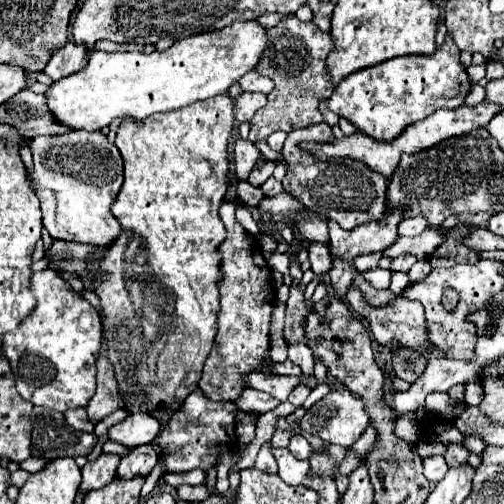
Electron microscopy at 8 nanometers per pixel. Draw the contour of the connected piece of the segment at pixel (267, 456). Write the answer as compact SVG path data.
M265 442L257 454L257 460L255 460L255 468L263 470L263 472L277 472L277 462L273 460L273 446L271 442Z

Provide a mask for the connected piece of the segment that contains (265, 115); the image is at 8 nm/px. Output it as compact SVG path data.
M289 16L287 20L279 22L269 30L269 44L267 44L267 56L263 56L263 62L255 68L259 74L271 78L275 82L273 92L267 96L269 102L251 118L251 132L249 140L265 140L271 132L277 130L297 130L315 122L323 122L325 116L319 112L319 102L329 98L335 90L335 84L331 82L329 70L327 70L327 56L333 50L333 40L329 34L319 30L315 24L305 24L297 20L295 16Z

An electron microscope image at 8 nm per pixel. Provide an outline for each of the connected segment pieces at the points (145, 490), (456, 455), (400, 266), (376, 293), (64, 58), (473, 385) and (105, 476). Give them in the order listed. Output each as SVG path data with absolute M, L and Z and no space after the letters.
M160 454L156 466L145 479L145 483L140 492L141 497L147 496L154 489L158 478L162 474L161 468L162 465L165 463L164 459L165 456L163 454Z
M449 444L447 446L447 454L445 454L445 460L453 466L461 466L461 464L467 464L467 458L469 458L469 450L465 446L453 446Z
M401 254L401 256L393 258L393 262L391 262L391 272L393 272L393 270L407 272L415 262L417 262L417 258L415 258L415 256L411 256L411 254Z
M357 276L353 282L351 282L351 288L357 288L361 290L363 294L363 300L369 308L383 308L387 306L389 302L393 302L397 296L391 292L391 290L377 290L373 288L363 276Z
M69 40L63 48L55 50L45 66L45 72L57 80L57 78L65 78L77 70L81 70L87 64L87 46L83 44L75 44L73 40Z
M473 380L473 382L465 384L465 398L463 398L465 404L479 404L481 396L483 396L483 390L481 390L479 382Z
M101 454L95 462L87 462L81 472L83 472L83 482L81 482L81 490L89 492L89 490L97 490L105 484L109 484L115 474L117 474L117 466L119 466L121 456L117 454Z

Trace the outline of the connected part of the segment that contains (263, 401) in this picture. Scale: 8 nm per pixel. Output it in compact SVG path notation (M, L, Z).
M247 388L247 390L243 390L239 400L233 400L233 404L237 406L237 410L243 410L243 412L255 410L255 412L263 414L263 412L273 410L279 404L279 400L269 396L269 394L265 394L265 392L257 392L253 388Z

